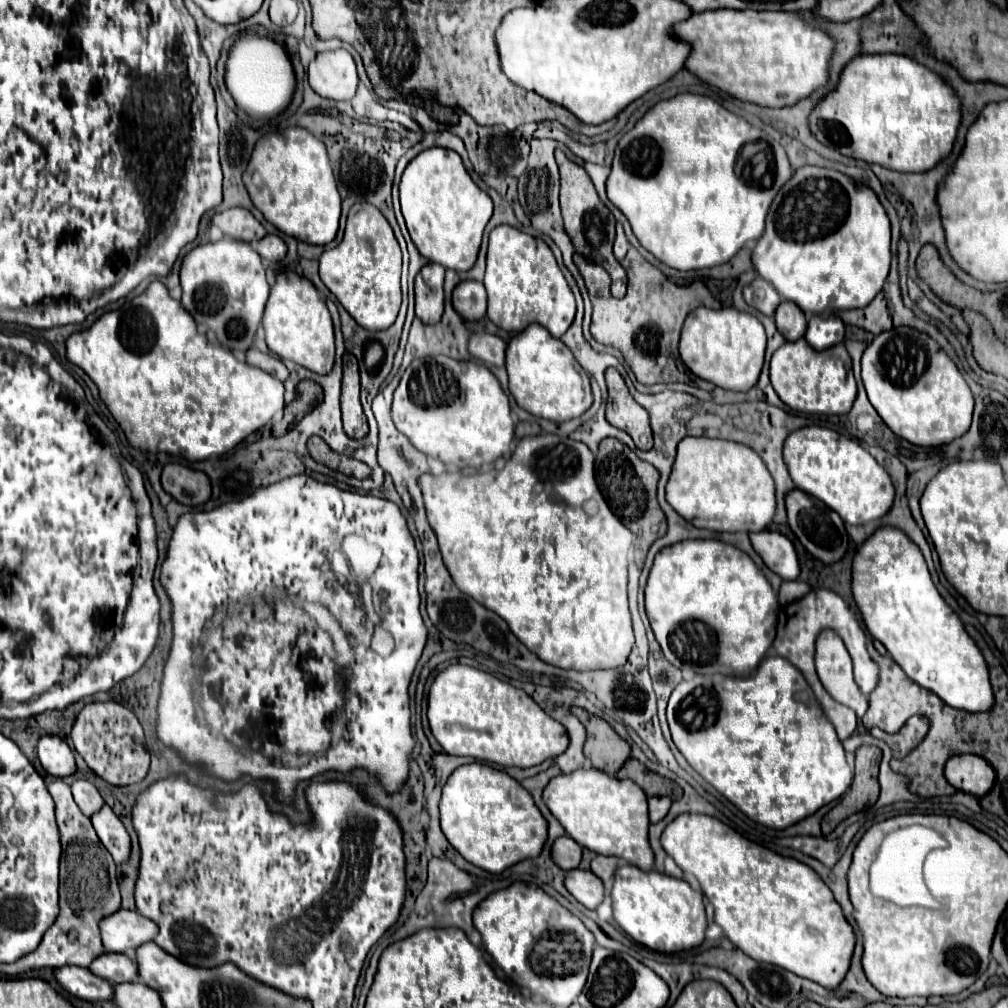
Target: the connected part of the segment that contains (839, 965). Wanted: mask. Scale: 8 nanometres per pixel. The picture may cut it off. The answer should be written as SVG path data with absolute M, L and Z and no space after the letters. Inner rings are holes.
M678 815L664 829L660 843L684 873L698 879L704 895L714 907L714 923L722 927L724 935L734 943L734 947L750 957L756 957L760 963L780 965L782 969L788 969L798 977L808 977L810 981L816 981L828 989L840 985L854 951L854 929L844 919L832 891L824 885L816 871L796 859L780 857L778 853L744 839L740 833L710 815Z

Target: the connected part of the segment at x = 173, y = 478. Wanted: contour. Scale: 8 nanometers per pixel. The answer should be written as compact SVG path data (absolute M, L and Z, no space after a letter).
M166 463L162 469L162 487L182 505L200 505L210 499L210 479L180 463Z

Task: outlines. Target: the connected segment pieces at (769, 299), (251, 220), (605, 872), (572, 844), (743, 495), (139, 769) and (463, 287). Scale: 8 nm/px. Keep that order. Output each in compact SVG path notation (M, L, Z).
M754 279L748 287L744 287L744 299L764 315L774 315L776 307L782 303L776 289L764 279Z
M226 209L212 217L212 223L222 229L226 237L238 239L238 241L258 241L266 235L266 229L260 225L260 221L248 211L248 209Z
M596 855L596 857L592 859L592 873L596 873L596 877L600 877L600 881L602 881L604 887L606 887L606 891L610 891L610 887L612 887L614 871L616 871L616 857Z
M562 835L558 837L554 843L552 843L552 849L550 849L550 859L554 865L558 865L560 869L564 871L570 871L570 869L576 869L578 863L580 863L580 857L582 857L582 847L568 835Z
M684 437L666 485L666 501L698 529L758 533L768 529L776 513L776 487L754 449L724 439Z
M94 701L84 705L84 709L76 715L70 737L76 751L84 757L86 765L112 785L138 783L148 773L150 753L146 751L142 725L128 707L116 701Z
M460 281L452 293L456 313L466 321L478 321L486 315L486 289L480 281Z

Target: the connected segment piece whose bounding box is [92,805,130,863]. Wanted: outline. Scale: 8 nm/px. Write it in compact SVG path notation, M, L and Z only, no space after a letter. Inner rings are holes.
M104 805L100 811L92 815L92 825L102 841L102 845L110 851L116 863L122 863L130 855L130 837L122 825L122 821L116 817L116 813Z

